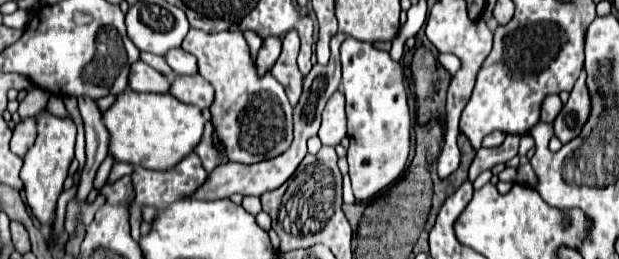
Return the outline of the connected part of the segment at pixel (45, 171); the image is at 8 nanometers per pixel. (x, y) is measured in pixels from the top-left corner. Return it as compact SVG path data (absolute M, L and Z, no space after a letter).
M43 111L37 117L37 125L39 125L39 135L35 145L25 153L23 157L23 169L21 169L21 181L25 185L25 201L29 211L37 217L37 221L41 223L41 227L47 229L49 239L51 239L51 225L55 219L55 207L57 207L57 199L63 191L63 183L67 179L67 171L69 165L75 157L75 135L77 135L77 127L71 119L59 119L49 115L47 111Z

